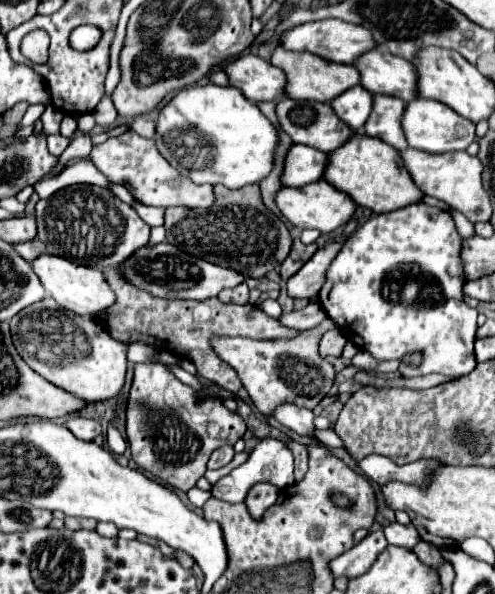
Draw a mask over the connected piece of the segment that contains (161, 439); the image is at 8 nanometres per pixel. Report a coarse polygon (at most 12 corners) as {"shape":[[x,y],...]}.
{"shape":[[164,365],[134,367],[136,465],[180,491],[246,433]]}

